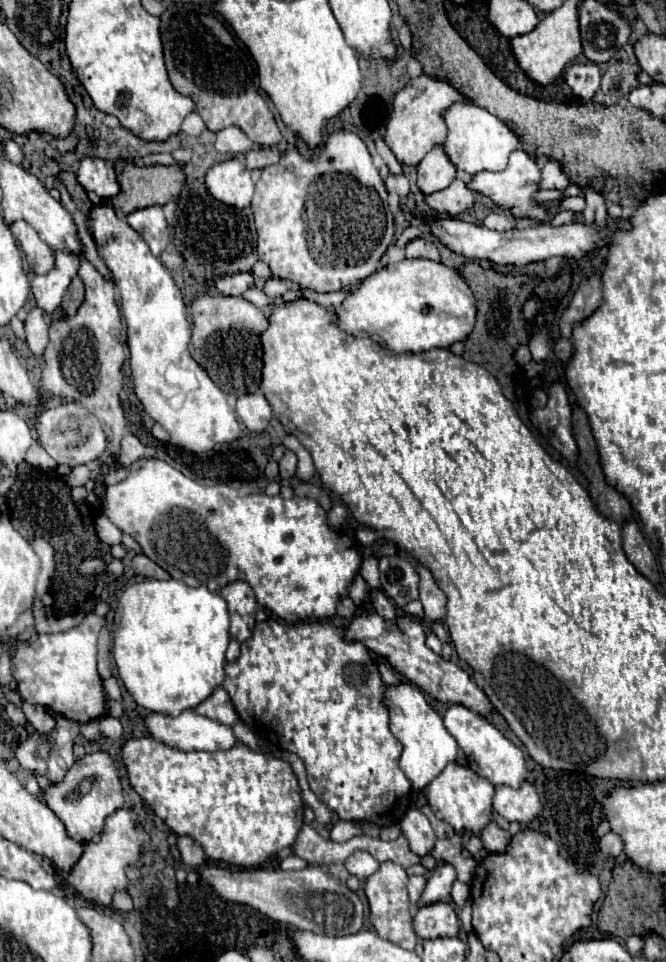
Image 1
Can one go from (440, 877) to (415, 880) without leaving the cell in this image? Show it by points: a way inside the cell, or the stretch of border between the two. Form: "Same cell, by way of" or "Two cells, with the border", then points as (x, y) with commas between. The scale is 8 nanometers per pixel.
Two cells, with the border (416, 906), (416, 903), (419, 902), (422, 893), (424, 892), (426, 877)

